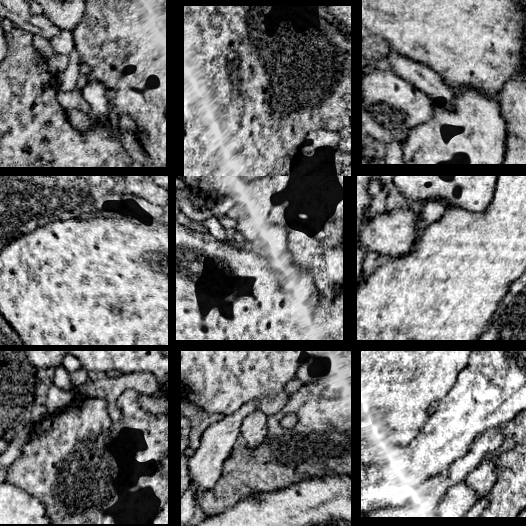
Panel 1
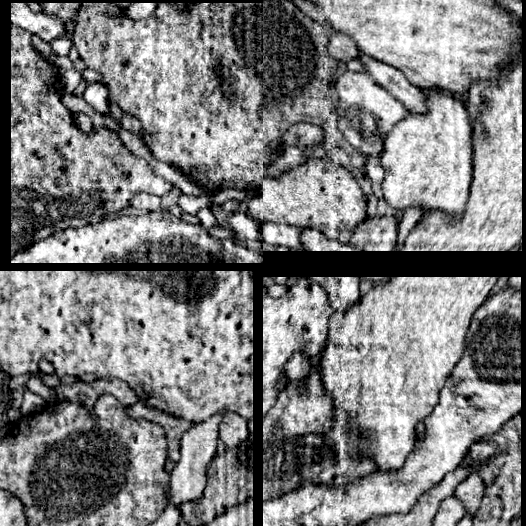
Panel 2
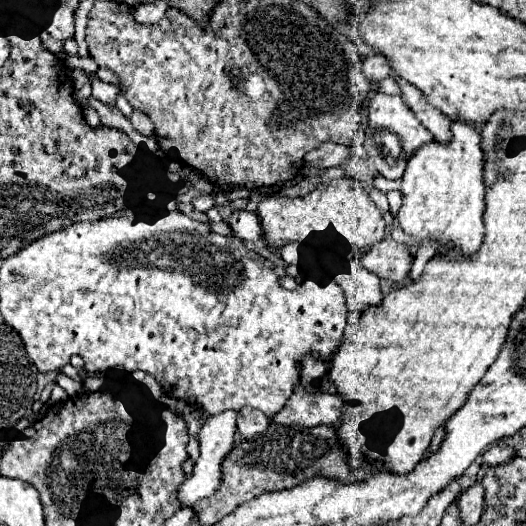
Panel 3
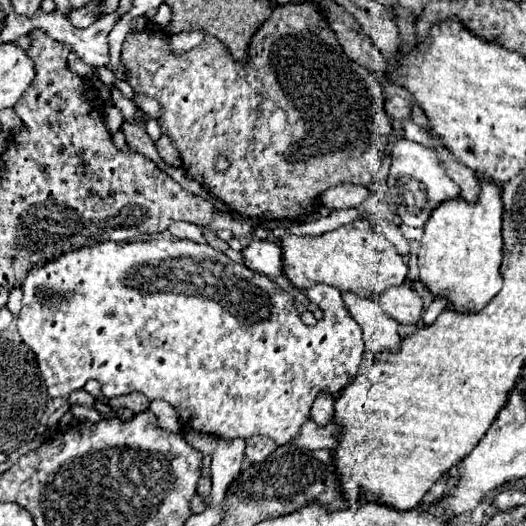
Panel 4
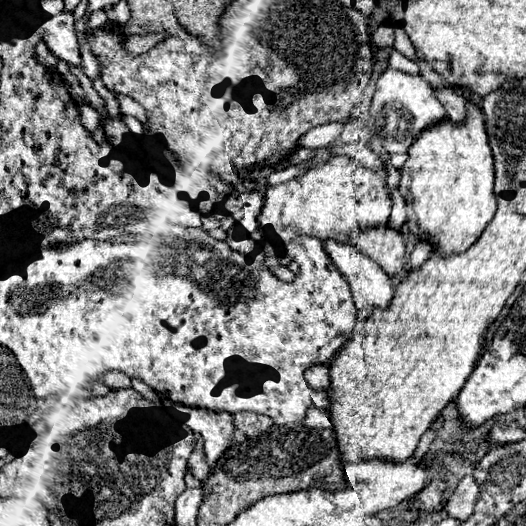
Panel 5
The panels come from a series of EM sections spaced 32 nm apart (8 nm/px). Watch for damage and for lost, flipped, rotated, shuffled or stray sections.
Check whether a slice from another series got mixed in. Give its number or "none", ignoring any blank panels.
none

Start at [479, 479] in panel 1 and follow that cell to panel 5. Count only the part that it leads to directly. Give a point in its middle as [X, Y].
[460, 507]

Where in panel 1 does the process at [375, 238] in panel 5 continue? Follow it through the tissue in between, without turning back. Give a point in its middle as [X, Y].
[393, 234]

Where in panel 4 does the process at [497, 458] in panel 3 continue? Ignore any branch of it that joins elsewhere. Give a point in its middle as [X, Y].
[509, 498]

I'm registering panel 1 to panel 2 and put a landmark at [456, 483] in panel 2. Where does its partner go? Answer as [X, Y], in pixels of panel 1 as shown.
[465, 473]

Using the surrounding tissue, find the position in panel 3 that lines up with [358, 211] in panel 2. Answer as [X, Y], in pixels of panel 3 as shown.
[375, 232]

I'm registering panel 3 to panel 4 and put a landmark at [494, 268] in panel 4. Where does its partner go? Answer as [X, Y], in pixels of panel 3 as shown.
[477, 217]

